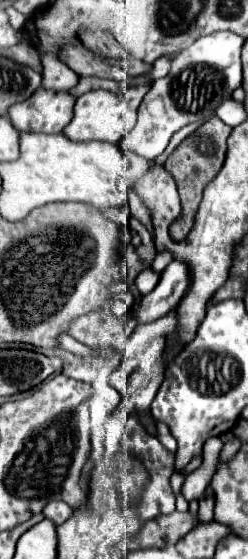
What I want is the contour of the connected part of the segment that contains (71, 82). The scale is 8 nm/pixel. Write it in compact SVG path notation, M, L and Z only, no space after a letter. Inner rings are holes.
M45 52L41 56L43 62L43 82L41 88L47 90L69 90L77 84L79 76L69 70L65 64L61 64L61 60L57 56L53 56L51 52Z

